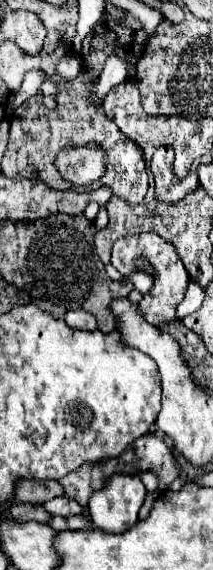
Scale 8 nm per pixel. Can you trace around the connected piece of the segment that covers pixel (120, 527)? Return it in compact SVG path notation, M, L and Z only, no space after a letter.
M115 474L89 498L89 516L105 532L125 532L137 522L145 494L147 490L137 474Z

